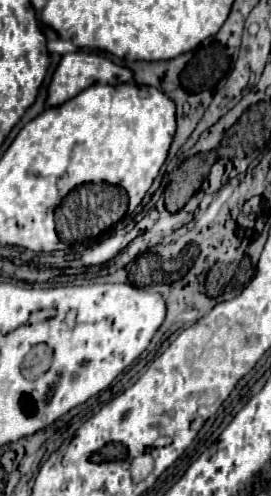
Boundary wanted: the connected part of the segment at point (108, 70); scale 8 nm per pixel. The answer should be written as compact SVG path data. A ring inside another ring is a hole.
M79 50L73 54L65 54L53 74L53 80L49 84L49 98L47 104L49 106L59 106L63 102L67 102L69 98L77 96L81 90L89 88L91 84L123 84L123 82L131 82L133 80L133 72L125 66L119 66L115 62L111 62L109 58L105 58L98 52L87 50Z

